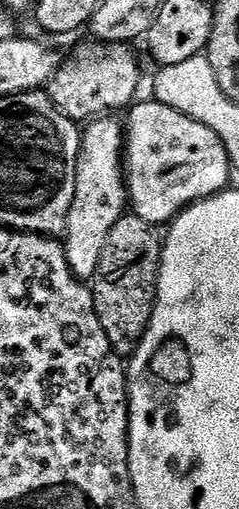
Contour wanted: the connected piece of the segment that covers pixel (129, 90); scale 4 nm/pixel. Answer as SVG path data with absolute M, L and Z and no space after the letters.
M95 39L89 40L89 45L80 45L72 53L72 58L65 60L56 73L49 79L46 92L71 121L87 123L95 118L111 114L112 109L127 110L137 100L136 92L140 89L140 65L136 62L136 53L128 43L101 43Z

